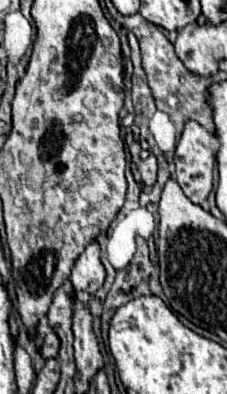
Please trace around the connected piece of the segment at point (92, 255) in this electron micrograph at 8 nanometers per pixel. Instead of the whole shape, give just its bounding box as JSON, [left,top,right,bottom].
[69,242,105,294]

